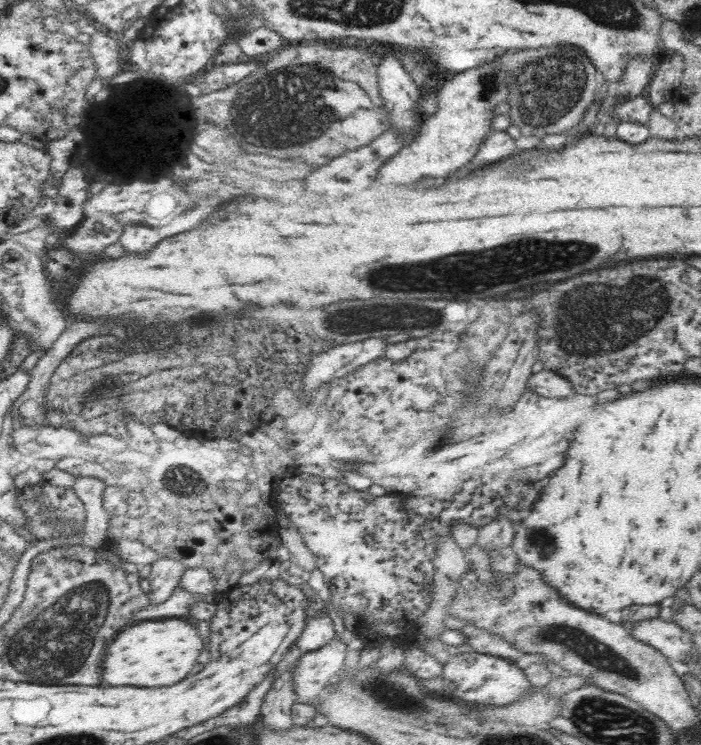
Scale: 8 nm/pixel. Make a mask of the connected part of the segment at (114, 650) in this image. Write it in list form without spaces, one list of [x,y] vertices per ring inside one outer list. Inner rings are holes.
[[[175,607],[166,612],[148,614],[146,622],[120,632],[102,664],[102,682],[108,686],[172,686],[186,678],[204,644],[194,626],[201,626],[198,610]]]

